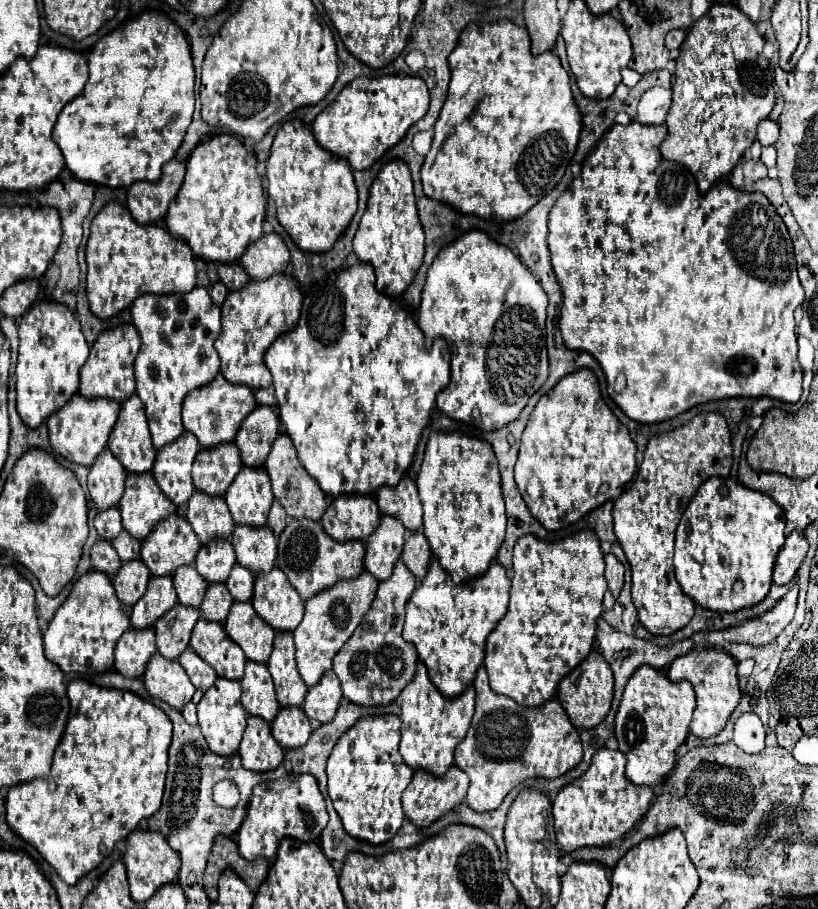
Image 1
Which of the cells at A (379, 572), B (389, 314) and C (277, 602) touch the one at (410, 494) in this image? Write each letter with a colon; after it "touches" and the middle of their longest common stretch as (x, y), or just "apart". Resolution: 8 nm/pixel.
A: touches (397, 519)
B: touches (388, 485)
C: apart

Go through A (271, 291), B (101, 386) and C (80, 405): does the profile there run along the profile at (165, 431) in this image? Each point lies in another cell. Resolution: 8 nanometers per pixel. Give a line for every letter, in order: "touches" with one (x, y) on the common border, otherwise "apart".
A: touches (215, 340)
B: touches (136, 355)
C: apart

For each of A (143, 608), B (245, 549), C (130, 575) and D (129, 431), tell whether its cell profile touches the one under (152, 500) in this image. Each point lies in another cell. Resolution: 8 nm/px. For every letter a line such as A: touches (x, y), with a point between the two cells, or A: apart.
A: apart
B: apart
C: apart
D: touches (139, 474)

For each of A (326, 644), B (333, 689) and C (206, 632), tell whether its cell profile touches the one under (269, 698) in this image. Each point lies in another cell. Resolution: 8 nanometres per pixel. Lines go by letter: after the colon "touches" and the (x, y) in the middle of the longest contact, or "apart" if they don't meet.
A: apart
B: apart
C: touches (244, 670)

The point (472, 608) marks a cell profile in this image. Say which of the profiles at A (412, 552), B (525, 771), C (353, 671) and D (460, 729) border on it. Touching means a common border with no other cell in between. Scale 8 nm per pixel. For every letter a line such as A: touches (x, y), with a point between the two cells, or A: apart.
A: touches (427, 570)
B: touches (476, 673)
C: touches (403, 624)
D: touches (437, 687)

